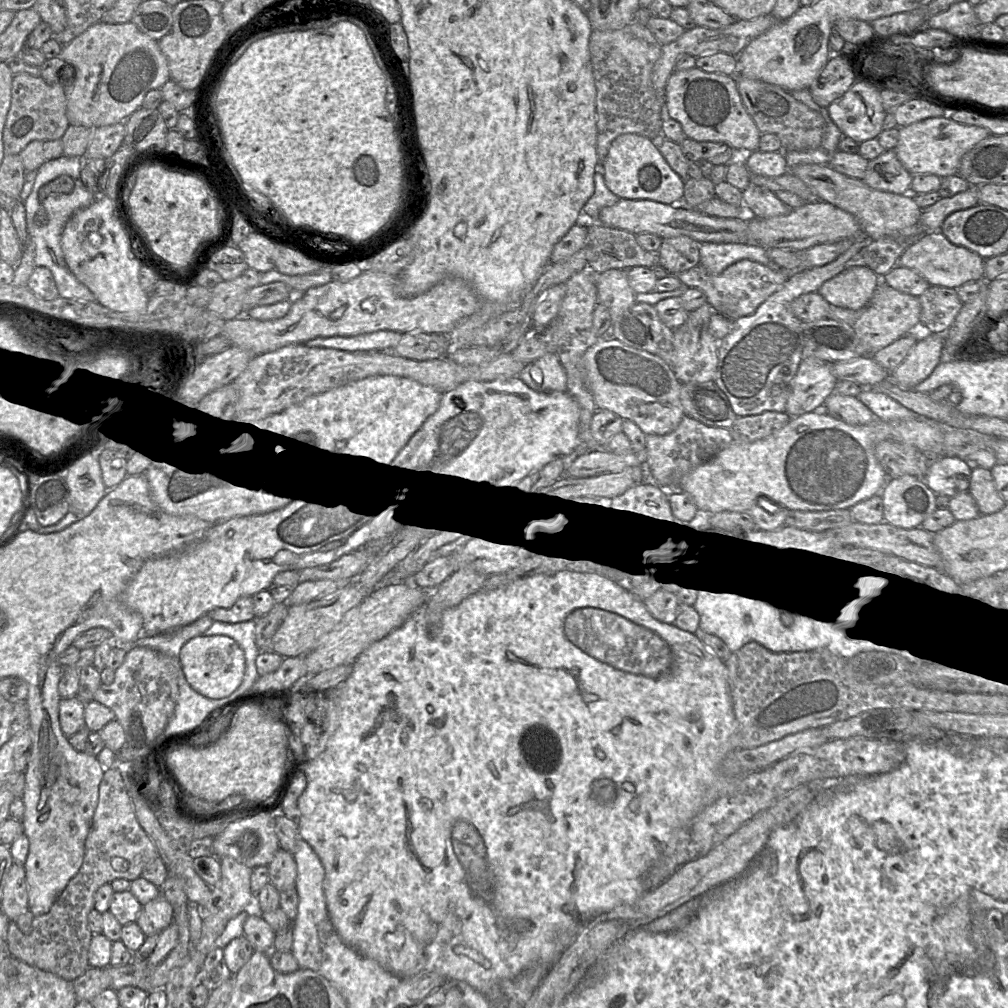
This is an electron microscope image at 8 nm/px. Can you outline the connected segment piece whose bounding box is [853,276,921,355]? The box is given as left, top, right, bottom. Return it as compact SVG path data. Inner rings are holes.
M879 276L879 285L868 305L855 311L862 311L862 314L853 324L854 331L866 344L866 354L872 355L911 332L920 322L921 305L918 297L893 289Z

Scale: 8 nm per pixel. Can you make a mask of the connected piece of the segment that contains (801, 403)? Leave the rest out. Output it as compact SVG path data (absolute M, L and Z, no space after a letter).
M814 357L804 358L793 379L785 413L790 418L812 413L815 408L823 406L837 381L831 364Z

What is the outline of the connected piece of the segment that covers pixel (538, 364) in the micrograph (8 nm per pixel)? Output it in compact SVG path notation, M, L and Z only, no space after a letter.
M554 353L527 363L518 378L536 392L567 391L566 373Z

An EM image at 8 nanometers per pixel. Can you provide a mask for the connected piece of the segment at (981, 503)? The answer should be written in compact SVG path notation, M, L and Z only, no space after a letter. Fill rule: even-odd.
M973 469L968 477L968 493L974 500L977 518L997 513L997 493L991 480L990 470Z

